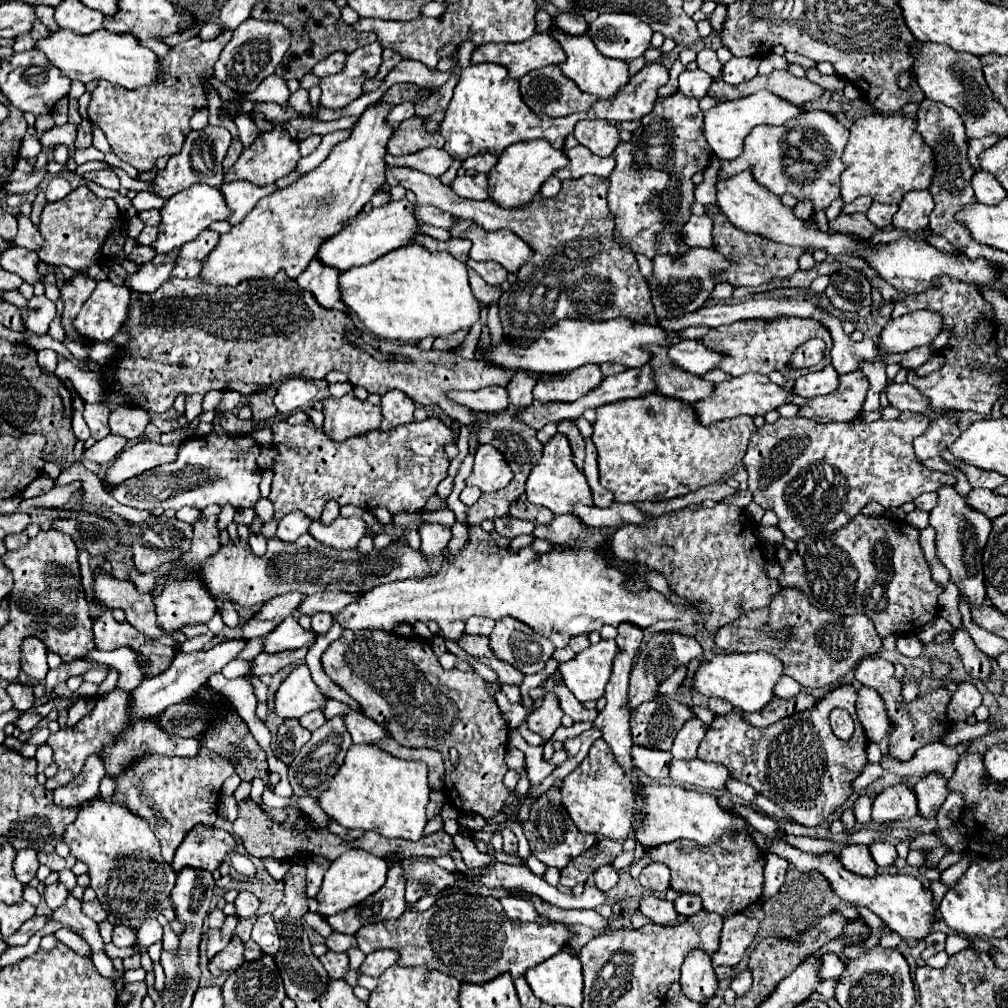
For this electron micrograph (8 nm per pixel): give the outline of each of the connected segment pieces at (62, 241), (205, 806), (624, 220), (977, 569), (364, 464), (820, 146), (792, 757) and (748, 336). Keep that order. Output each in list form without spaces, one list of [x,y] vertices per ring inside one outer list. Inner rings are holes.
[[[80,186],[60,202],[48,202],[44,206],[40,220],[40,234],[44,242],[38,256],[46,264],[66,264],[74,270],[84,270],[90,264],[100,264],[104,240],[108,238],[110,230],[122,222],[124,216],[114,200],[100,200],[86,186]]]
[[[204,742],[200,744],[200,750],[194,758],[146,754],[134,758],[120,776],[112,776],[116,786],[112,802],[130,808],[132,814],[148,822],[148,826],[160,840],[164,862],[170,864],[176,846],[184,840],[188,830],[192,830],[196,824],[204,824],[208,828],[214,826],[220,788],[232,774],[234,766],[218,754],[212,754],[212,750],[204,746]]]
[[[674,92],[666,98],[658,98],[654,110],[640,120],[642,126],[632,132],[632,140],[618,144],[612,152],[616,166],[608,176],[608,206],[616,218],[616,238],[622,244],[626,244],[632,252],[640,252],[648,258],[654,258],[656,254],[680,256],[684,254],[684,250],[688,250],[684,246],[680,230],[684,222],[692,216],[690,206],[694,202],[694,184],[690,178],[692,174],[704,170],[712,160],[712,150],[708,150],[708,144],[704,142],[700,130],[702,118],[704,114],[696,98],[688,98],[680,92]]]
[[[952,486],[938,490],[938,506],[930,512],[930,526],[936,530],[936,558],[950,572],[950,580],[958,586],[960,596],[970,604],[970,608],[982,606],[986,600],[984,572],[982,572],[982,550],[990,534],[990,520],[976,510],[964,506],[964,496],[960,496]]]
[[[426,418],[424,422],[410,422],[388,432],[382,430],[366,432],[348,438],[344,442],[334,442],[330,436],[324,434],[322,428],[316,428],[312,420],[296,426],[290,426],[288,422],[276,422],[270,426],[270,430],[272,430],[272,446],[276,448],[278,456],[272,464],[274,478],[268,500],[274,506],[276,522],[282,520],[282,516],[286,516],[292,510],[300,510],[310,520],[318,520],[328,500],[336,500],[340,506],[354,504],[364,510],[374,510],[380,506],[390,510],[392,514],[420,512],[428,502],[428,498],[436,492],[436,486],[448,476],[446,470],[450,466],[450,460],[444,454],[444,446],[454,440],[450,426],[446,426],[438,418]]]
[[[802,110],[796,118],[782,126],[756,126],[744,140],[744,150],[734,160],[721,160],[718,178],[727,179],[752,170],[754,180],[776,196],[786,192],[798,200],[812,200],[814,210],[826,210],[832,200],[840,196],[840,174],[844,170],[842,150],[848,140],[844,128],[830,112]]]
[[[842,684],[836,690],[828,692],[824,698],[820,698],[814,708],[786,716],[766,728],[754,728],[754,726],[744,724],[740,720],[740,710],[732,710],[724,716],[714,716],[714,722],[708,726],[708,732],[706,732],[704,740],[700,742],[698,758],[704,762],[714,762],[714,764],[726,766],[726,770],[730,772],[732,778],[750,784],[758,794],[762,794],[768,800],[772,800],[774,804],[778,804],[784,810],[784,814],[788,814],[796,824],[818,826],[822,822],[826,822],[826,818],[830,818],[838,808],[842,808],[842,804],[852,794],[852,782],[860,776],[862,768],[868,762],[866,760],[868,738],[864,734],[864,728],[860,726],[860,720],[856,718],[854,702],[856,702],[854,686]],[[832,708],[842,708],[848,711],[848,714],[852,714],[856,728],[854,728],[854,734],[850,740],[838,740],[832,734],[830,724],[828,724],[828,714]]]
[[[776,318],[776,320],[740,320],[728,326],[718,326],[712,328],[704,338],[702,344],[710,350],[716,350],[724,354],[726,358],[716,364],[722,372],[730,376],[740,376],[744,372],[758,372],[758,374],[770,374],[772,370],[778,370],[782,374],[798,374],[802,376],[804,370],[788,370],[788,358],[792,356],[792,350],[800,346],[800,342],[806,342],[808,338],[822,338],[826,342],[824,358],[818,362],[818,370],[824,368],[826,364],[832,362],[830,358],[830,348],[832,348],[832,338],[828,338],[828,330],[824,330],[818,322],[806,320],[806,318]]]

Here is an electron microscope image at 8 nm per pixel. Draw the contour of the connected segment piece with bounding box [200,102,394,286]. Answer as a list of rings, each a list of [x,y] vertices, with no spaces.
[[[376,102],[366,108],[366,112],[360,116],[360,122],[352,128],[352,136],[340,144],[336,144],[330,152],[330,156],[312,172],[302,176],[298,182],[290,184],[288,188],[276,190],[274,194],[262,198],[252,212],[232,226],[230,232],[220,234],[220,240],[216,248],[204,258],[204,268],[200,272],[200,278],[212,286],[238,286],[244,280],[256,280],[256,278],[274,278],[278,270],[284,270],[288,278],[300,276],[300,272],[306,270],[308,262],[314,258],[316,250],[320,248],[320,242],[328,236],[332,236],[344,222],[354,218],[362,206],[376,194],[376,190],[384,184],[384,146],[388,138],[392,136],[394,128],[390,128],[384,118],[390,112],[392,106]]]

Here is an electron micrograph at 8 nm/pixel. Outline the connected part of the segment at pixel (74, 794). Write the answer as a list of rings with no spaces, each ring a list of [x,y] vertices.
[[[98,754],[88,756],[80,774],[74,776],[66,786],[60,786],[54,790],[54,802],[58,806],[72,808],[88,800],[94,800],[98,796],[98,786],[104,776],[106,776],[104,760]]]

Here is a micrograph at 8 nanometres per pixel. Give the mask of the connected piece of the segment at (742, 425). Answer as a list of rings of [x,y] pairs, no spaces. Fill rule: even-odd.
[[[658,392],[596,408],[596,422],[592,426],[600,484],[614,494],[616,502],[624,504],[670,500],[716,484],[722,474],[730,472],[744,458],[748,438],[756,430],[750,416],[702,426],[688,402],[664,398]]]

